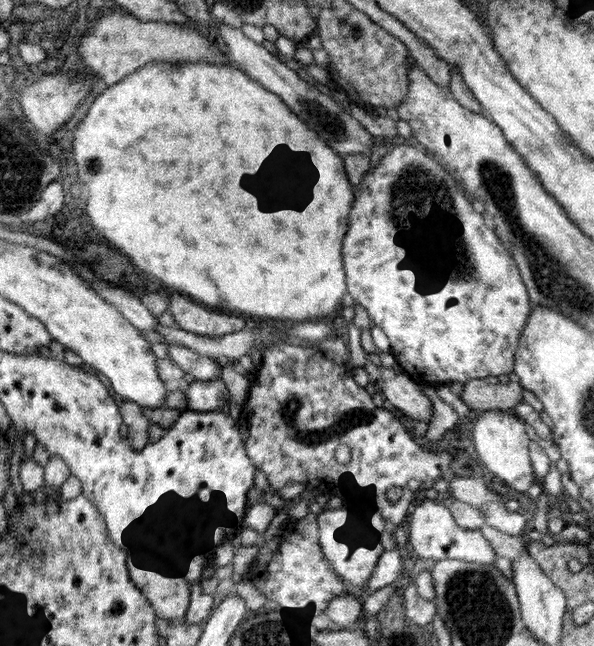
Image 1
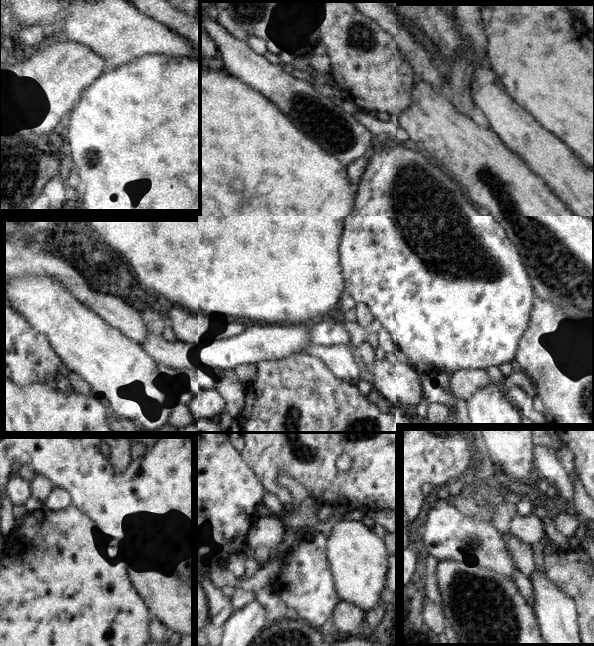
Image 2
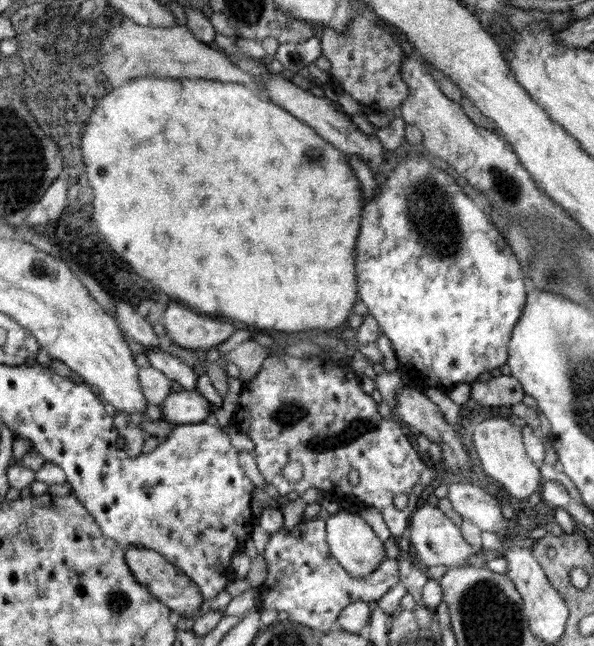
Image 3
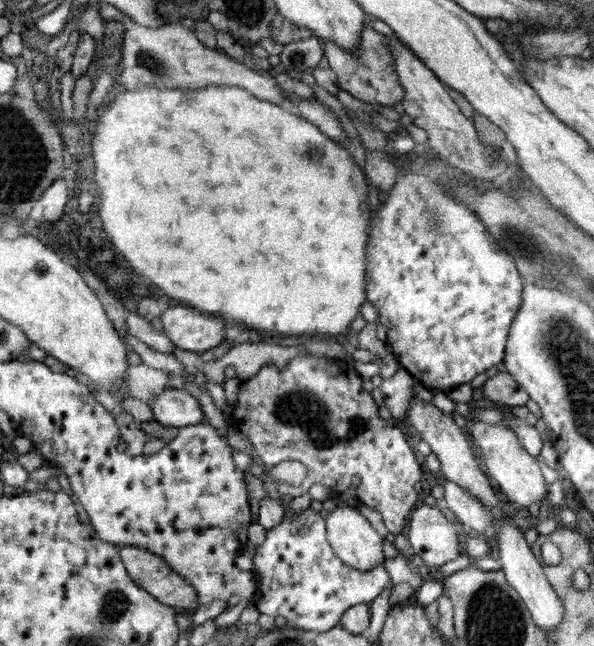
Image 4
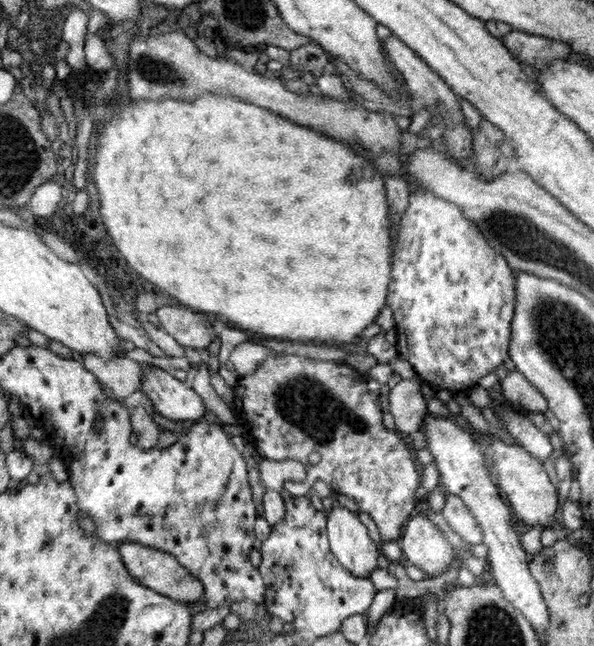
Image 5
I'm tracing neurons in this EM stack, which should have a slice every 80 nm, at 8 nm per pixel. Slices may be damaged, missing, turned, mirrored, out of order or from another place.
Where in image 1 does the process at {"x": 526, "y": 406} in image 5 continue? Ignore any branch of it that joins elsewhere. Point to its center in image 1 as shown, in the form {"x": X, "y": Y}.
{"x": 478, "y": 395}

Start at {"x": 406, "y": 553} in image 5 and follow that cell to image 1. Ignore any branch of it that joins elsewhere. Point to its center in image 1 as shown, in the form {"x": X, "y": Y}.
{"x": 434, "y": 535}

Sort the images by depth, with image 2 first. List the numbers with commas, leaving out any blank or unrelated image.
2, 1, 3, 4, 5

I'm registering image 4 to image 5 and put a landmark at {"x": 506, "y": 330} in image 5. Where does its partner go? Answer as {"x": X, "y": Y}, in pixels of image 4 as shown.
{"x": 499, "y": 332}

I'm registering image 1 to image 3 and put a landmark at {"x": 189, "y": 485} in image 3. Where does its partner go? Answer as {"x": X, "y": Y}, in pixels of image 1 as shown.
{"x": 189, "y": 477}

